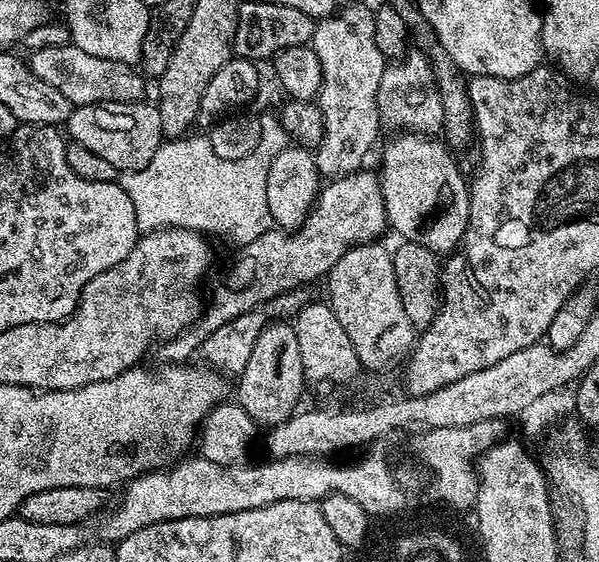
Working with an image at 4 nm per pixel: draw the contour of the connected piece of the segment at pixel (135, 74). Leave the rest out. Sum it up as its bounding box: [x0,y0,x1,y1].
[28,45,143,107]

